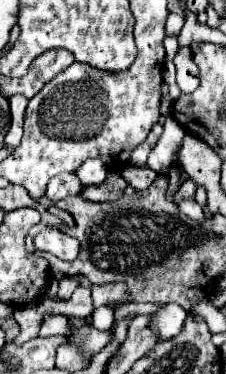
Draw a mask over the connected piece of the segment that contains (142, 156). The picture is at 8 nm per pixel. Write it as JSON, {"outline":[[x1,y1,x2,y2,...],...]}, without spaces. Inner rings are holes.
{"outline":[[156,123,156,125,152,127,150,135,132,151,132,155,130,155,130,159,128,159,128,165,132,165,132,167,144,167,144,165,146,165,146,159,148,159,148,153,150,153,150,149,154,147,154,143,158,141,160,133,162,133,162,125]]}

